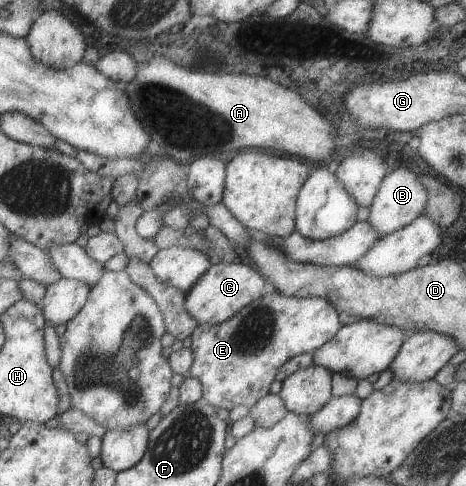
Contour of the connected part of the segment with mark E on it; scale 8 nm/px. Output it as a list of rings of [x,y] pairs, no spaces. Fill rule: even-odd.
[[[280,292],[260,297],[218,325],[198,324],[192,332],[193,364],[190,368],[192,378],[203,385],[204,399],[218,410],[231,410],[237,405],[251,408],[260,398],[270,394],[270,385],[277,378],[280,367],[291,357],[301,353],[313,353],[330,341],[343,326],[337,309],[321,297],[288,297]]]

